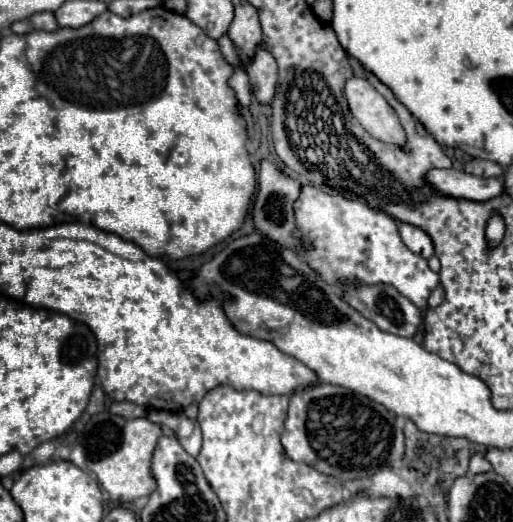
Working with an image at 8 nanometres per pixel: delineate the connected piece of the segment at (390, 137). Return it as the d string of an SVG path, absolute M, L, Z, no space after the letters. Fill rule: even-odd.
M352 76L346 82L346 100L352 116L364 126L368 134L382 142L404 146L406 134L392 110L380 92L366 80Z

